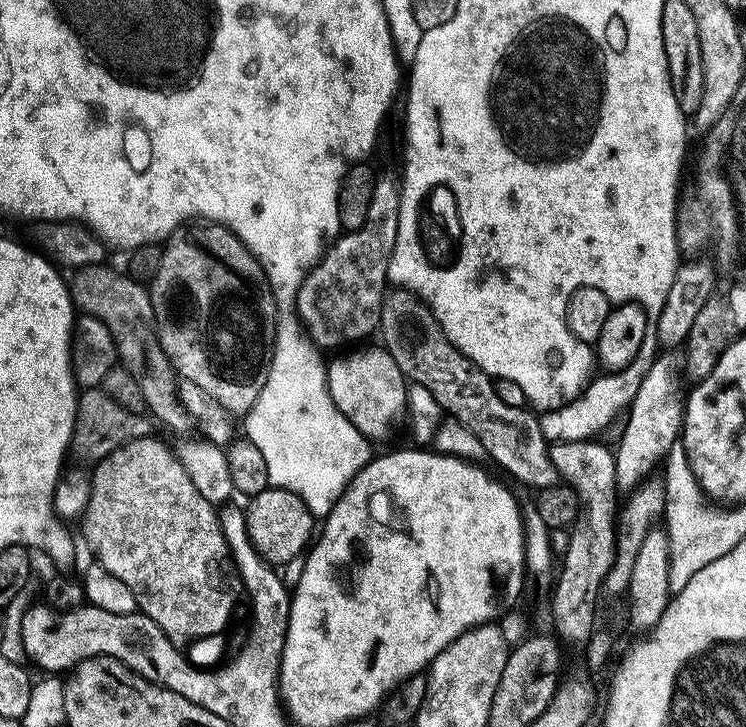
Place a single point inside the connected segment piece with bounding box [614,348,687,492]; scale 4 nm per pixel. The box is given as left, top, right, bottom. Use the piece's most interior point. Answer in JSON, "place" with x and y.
{"place":[655,416]}

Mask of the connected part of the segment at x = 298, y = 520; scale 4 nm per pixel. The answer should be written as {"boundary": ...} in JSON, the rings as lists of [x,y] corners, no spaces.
{"boundary":[[[270,486],[262,490],[262,494],[251,497],[247,504],[244,521],[248,527],[248,537],[263,560],[273,566],[282,566],[309,547],[314,536],[314,517],[306,502],[298,498],[298,494]]]}

